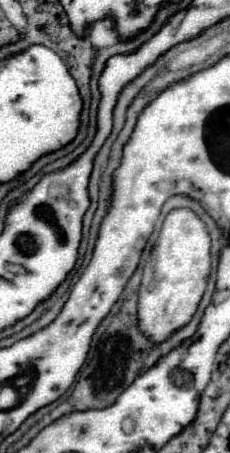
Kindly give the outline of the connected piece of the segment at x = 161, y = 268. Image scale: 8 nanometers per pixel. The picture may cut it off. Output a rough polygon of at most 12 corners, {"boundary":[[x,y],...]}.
{"boundary":[[167,214],[139,286],[139,332],[191,322],[211,270],[207,226]]}

